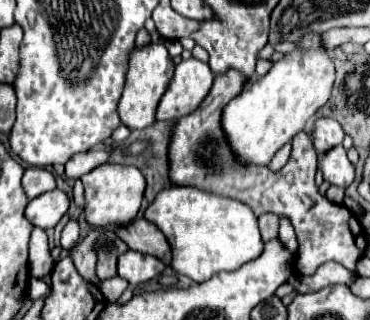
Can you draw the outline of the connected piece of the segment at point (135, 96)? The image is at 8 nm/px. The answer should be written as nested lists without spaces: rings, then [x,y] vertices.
[[[149,43],[141,49],[137,47],[135,53],[131,53],[127,83],[125,83],[121,103],[119,103],[119,117],[121,117],[123,125],[127,125],[129,129],[145,129],[157,121],[155,113],[159,107],[159,99],[163,97],[163,93],[167,91],[167,87],[171,83],[173,69],[175,69],[175,65],[163,43]]]

